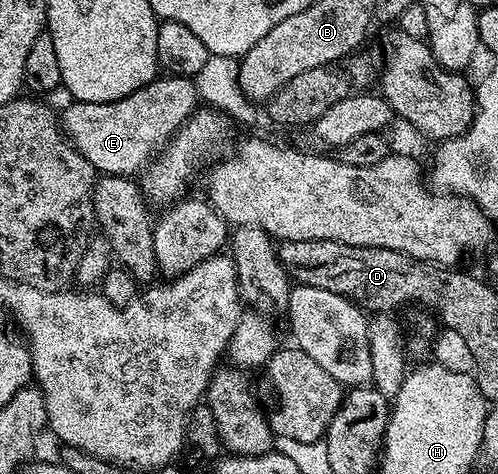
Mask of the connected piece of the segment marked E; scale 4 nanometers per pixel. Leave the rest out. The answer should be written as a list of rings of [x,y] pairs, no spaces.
[[[169,75],[164,79],[147,83],[143,87],[139,87],[139,91],[131,91],[131,95],[118,101],[108,101],[107,103],[74,101],[73,105],[59,113],[59,124],[65,136],[77,148],[79,155],[83,155],[83,159],[87,159],[97,168],[98,174],[127,178],[140,174],[157,156],[169,138],[175,136],[185,126],[187,119],[197,112],[199,98],[194,78]]]

